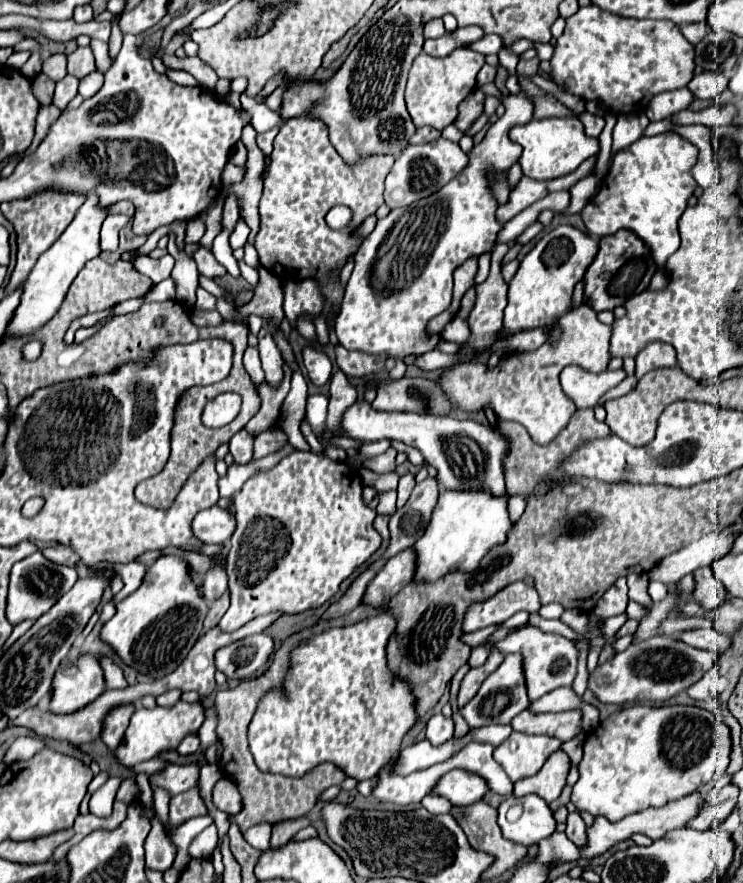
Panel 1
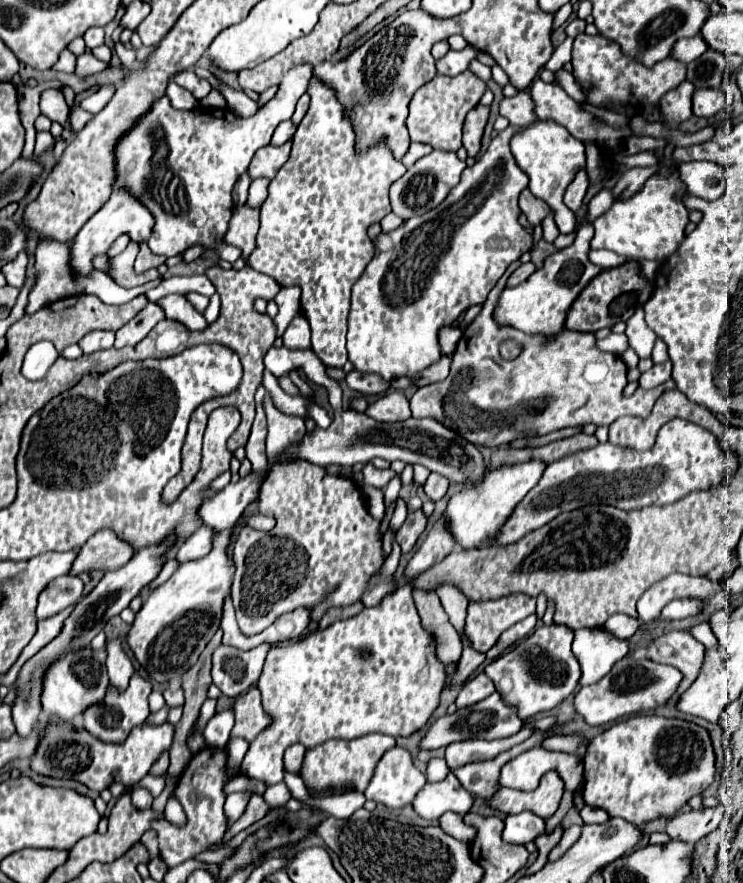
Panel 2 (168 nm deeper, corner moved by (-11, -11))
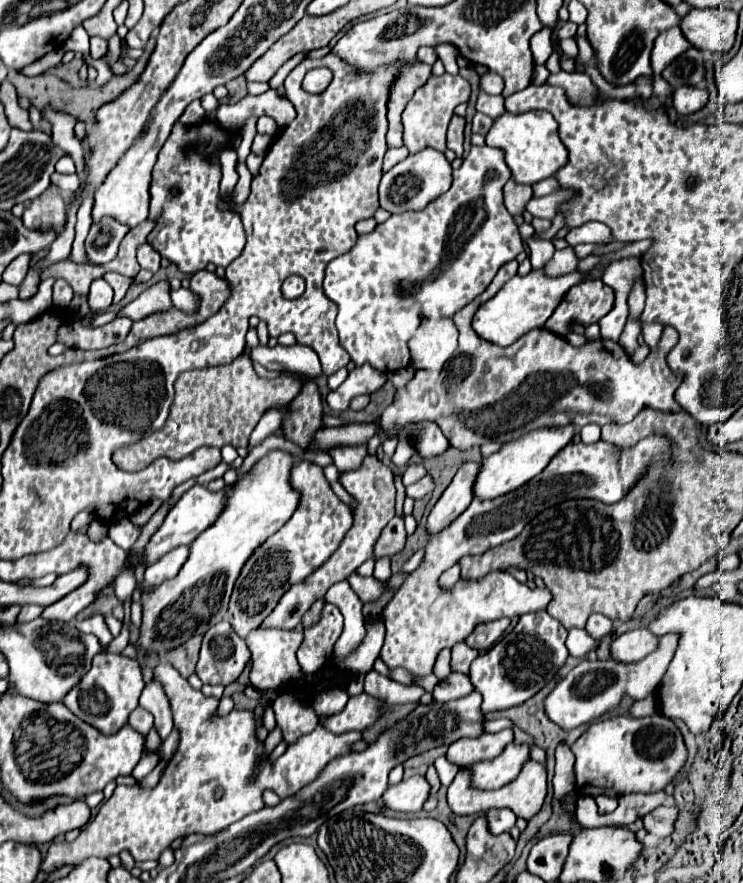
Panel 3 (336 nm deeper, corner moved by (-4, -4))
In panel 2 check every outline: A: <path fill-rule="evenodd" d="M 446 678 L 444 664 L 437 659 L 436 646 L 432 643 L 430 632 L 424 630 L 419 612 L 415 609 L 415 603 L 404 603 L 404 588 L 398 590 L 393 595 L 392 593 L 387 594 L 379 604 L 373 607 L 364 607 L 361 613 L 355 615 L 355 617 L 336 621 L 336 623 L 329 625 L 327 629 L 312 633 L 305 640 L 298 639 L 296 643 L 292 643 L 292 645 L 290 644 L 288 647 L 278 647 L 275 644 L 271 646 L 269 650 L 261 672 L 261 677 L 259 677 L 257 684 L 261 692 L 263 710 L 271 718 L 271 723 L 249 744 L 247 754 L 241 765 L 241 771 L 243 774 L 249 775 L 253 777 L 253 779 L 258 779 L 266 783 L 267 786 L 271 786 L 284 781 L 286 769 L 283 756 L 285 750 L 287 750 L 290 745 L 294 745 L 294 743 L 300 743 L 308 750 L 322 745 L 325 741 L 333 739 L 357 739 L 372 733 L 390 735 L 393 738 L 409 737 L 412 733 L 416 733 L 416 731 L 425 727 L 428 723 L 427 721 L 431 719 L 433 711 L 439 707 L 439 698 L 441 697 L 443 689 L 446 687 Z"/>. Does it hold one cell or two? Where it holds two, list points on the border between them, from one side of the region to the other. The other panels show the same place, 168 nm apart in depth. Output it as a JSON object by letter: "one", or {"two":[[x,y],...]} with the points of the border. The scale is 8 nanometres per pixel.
{"A":"one"}

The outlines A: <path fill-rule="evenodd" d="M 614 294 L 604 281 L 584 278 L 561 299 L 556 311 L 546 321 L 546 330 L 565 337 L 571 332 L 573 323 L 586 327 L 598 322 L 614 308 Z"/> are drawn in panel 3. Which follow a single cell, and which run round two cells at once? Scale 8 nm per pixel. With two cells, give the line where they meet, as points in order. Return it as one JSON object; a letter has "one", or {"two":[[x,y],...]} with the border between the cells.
{"A":"one"}

